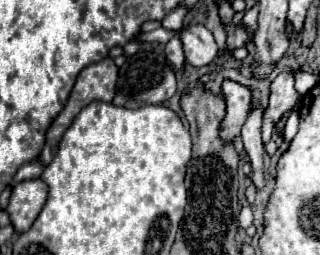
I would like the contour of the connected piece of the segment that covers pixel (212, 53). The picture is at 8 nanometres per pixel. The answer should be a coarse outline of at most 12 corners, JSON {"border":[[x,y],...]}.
{"border":[[204,26],[182,28],[186,60],[200,68],[218,56]]}

